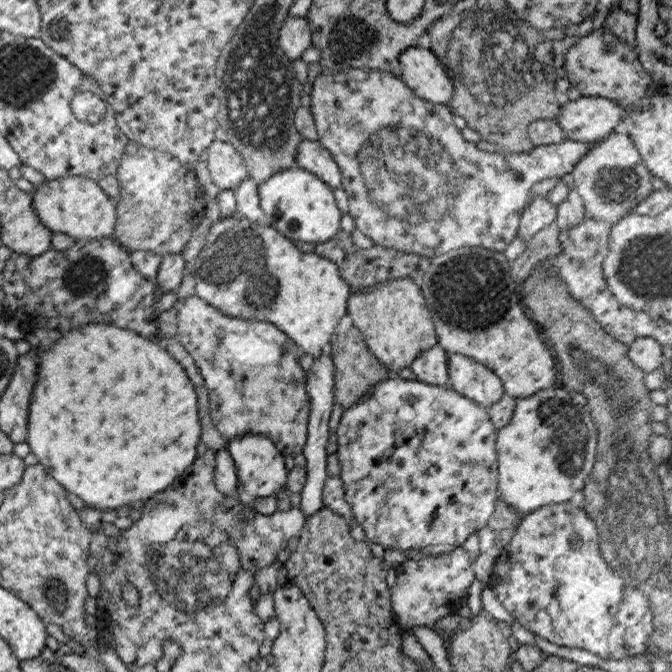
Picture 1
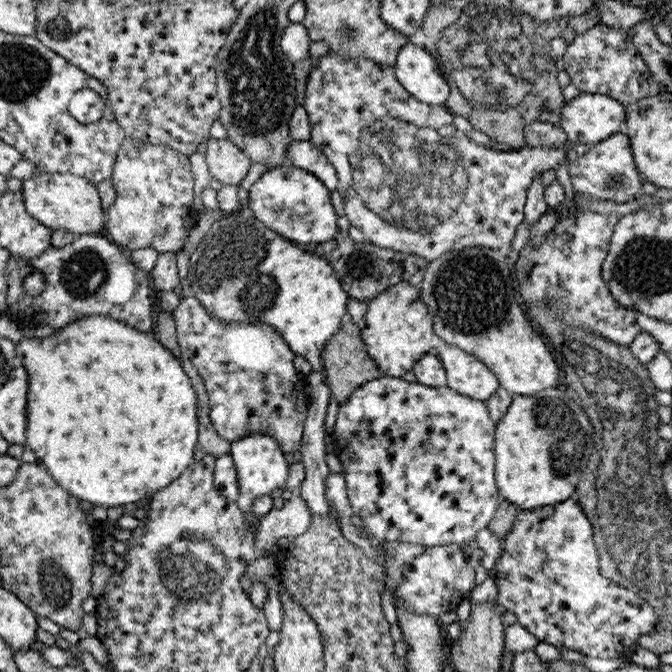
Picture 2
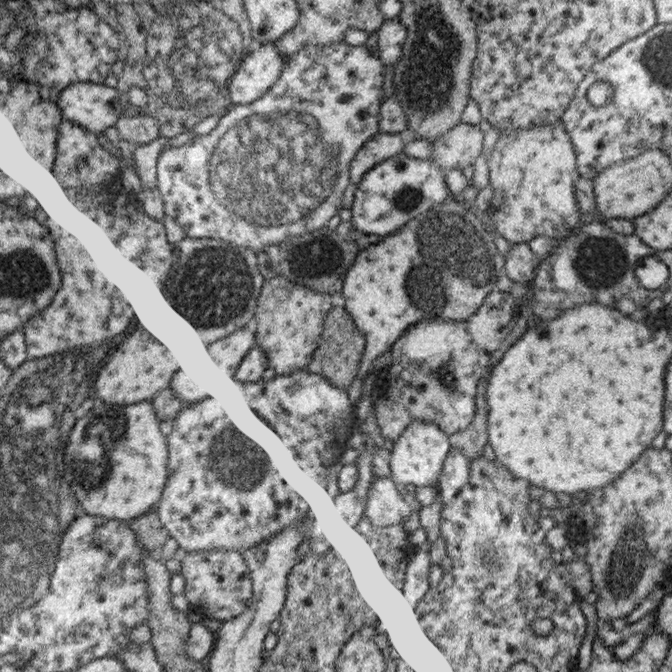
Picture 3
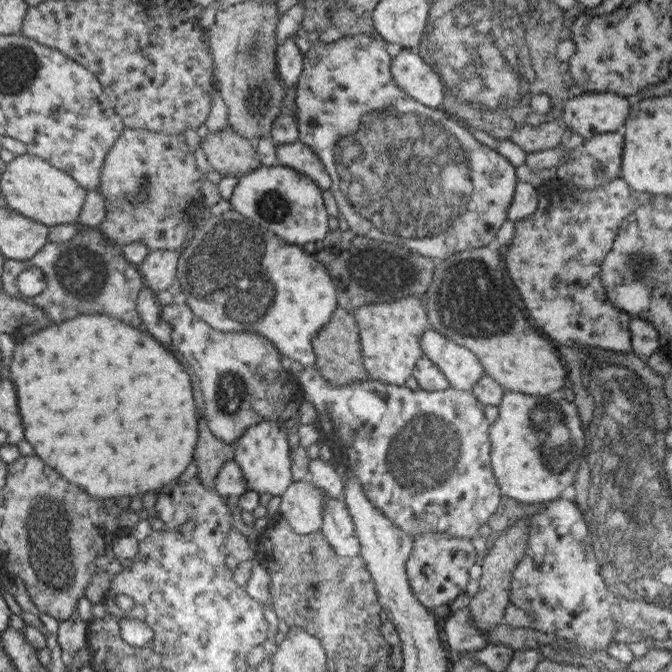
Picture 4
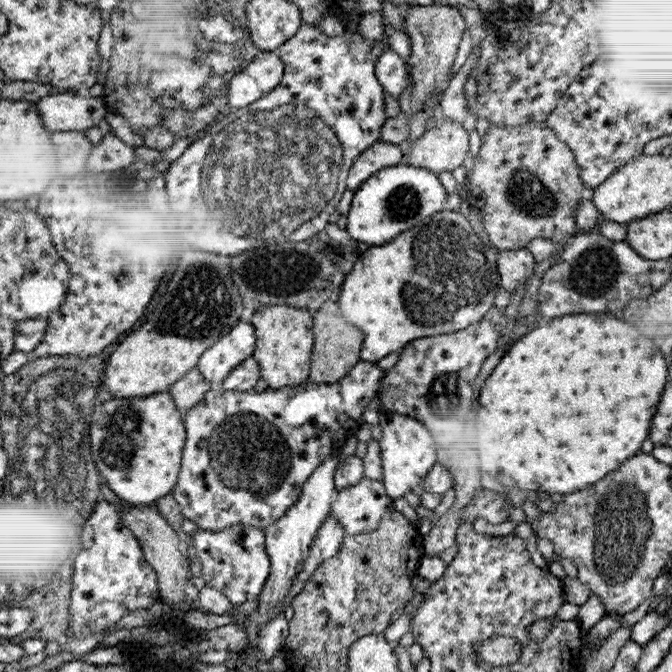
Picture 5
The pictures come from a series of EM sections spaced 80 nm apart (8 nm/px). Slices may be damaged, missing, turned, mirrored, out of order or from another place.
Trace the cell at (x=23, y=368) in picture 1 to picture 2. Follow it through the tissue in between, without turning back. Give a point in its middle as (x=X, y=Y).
(x=7, y=408)

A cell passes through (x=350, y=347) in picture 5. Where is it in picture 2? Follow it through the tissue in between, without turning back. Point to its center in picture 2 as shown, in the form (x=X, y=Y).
(x=346, y=365)

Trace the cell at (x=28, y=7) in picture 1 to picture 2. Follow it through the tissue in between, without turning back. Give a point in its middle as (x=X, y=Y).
(x=14, y=12)

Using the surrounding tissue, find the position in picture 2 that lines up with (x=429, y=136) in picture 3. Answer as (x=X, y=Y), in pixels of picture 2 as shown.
(x=257, y=147)

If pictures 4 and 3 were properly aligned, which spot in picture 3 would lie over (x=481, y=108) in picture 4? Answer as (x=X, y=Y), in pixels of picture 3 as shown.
(x=193, y=106)

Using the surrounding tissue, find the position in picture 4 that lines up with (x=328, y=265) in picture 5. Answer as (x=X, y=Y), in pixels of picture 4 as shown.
(x=343, y=265)

